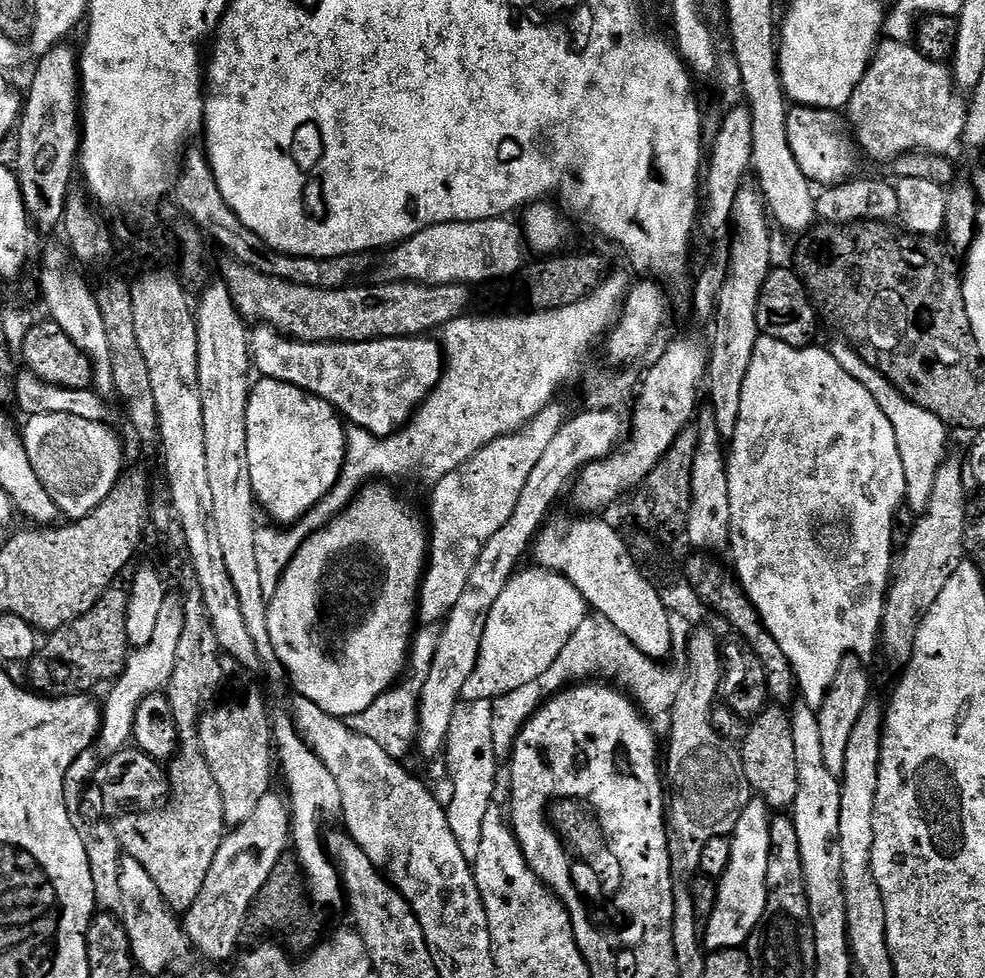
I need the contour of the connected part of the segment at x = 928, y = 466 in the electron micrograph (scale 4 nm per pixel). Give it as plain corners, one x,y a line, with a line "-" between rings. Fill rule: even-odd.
839,343
834,346
831,345
830,348
838,366
842,366
842,370
846,370
846,374
850,374
850,378
862,382
862,386
866,386
866,390
870,390
870,394
874,398
874,402
878,402
882,414
886,414
886,418
890,418
890,426
894,426
898,438
898,454
902,458
902,470
906,474
907,507
912,507
916,514
927,512
936,475
949,455
948,435
950,435
950,429
948,425
943,424
934,414
930,414
930,410
922,410
922,406
907,400
899,389
894,387
872,365
871,359
865,358
863,360
860,357
863,355
851,343

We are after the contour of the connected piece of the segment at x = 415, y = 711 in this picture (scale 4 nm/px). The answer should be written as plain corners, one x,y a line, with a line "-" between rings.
439,623
425,625
417,631
412,643
406,675
387,692
383,692
370,706
366,706
366,710
347,717
346,723
350,730
378,742
378,746
382,746
382,750
386,750
386,754
391,756
404,758
408,751
413,751
417,743
417,732
420,729
420,695
441,634
442,628

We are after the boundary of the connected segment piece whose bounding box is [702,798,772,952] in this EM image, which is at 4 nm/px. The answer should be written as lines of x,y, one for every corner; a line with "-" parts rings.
753,798
749,800
747,806
742,810
742,818
738,818
736,823
736,828
731,834
732,841
732,853
730,854
730,866
724,871
724,875
719,877
718,880
718,891
716,893
716,903
711,905
710,912
712,912
712,917
709,918
708,924
703,925
702,928
702,944
705,949
717,952
723,948
744,948
745,945
752,940
752,932
758,925
760,925
760,920
764,916
764,912
768,909
768,890
767,890
767,856
770,854
770,826
772,821
770,819
770,809
763,800
759,798

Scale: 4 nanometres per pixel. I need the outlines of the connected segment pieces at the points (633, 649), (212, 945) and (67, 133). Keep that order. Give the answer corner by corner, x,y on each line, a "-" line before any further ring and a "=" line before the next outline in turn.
592,614
582,622
573,637
567,642
565,649
558,655
557,661
550,666
546,674
535,678
534,682
513,690
510,694
492,701
493,721
491,729
494,733
494,750
500,758
511,757
512,748
516,745
518,734
524,729
524,725
545,700
551,700
558,692
575,685
577,682
588,682
593,678
603,678
608,682
615,682
627,695
636,701
637,708
644,713
645,717
667,717
671,713
674,702
678,698
678,690
682,686
684,676
676,668
663,668
663,663
654,661
626,634
622,634
606,617
=
276,792
266,793
254,814
225,835
218,846
218,854
214,854
210,874
206,874
206,882
202,882
198,899
188,912
183,913
182,927
188,935
188,943
208,960
231,961
237,955
236,947
242,944
246,914
258,890
266,886
266,878
270,878
274,866
289,851
290,808
285,797
=
61,42
56,43
55,46
46,54
39,57
38,65
36,68
36,73
32,76
32,85
28,88
28,96
26,92
26,99
22,104
22,111
18,121
18,127
14,132
14,141
16,140
16,164
14,163
14,171
16,174
16,181
20,187
20,194
24,199
24,208
28,212
28,219
37,229
40,228
44,232
48,232
51,228
59,229
61,227
64,218
64,207
68,205
68,198
70,195
70,189
68,187
72,184
72,172
77,171
78,168
78,151
80,149
80,134
82,131
82,112
78,105
82,100
82,89
80,86
80,69
78,67
78,52
74,47
71,48
70,43

